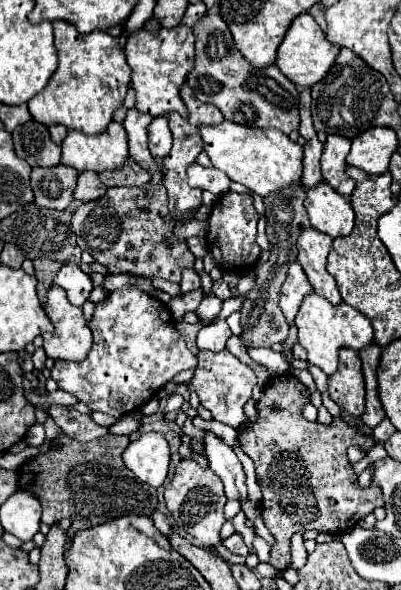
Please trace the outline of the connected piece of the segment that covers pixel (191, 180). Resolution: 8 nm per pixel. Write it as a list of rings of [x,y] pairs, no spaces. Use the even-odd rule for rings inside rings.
[[[192,164],[188,168],[188,184],[192,188],[210,190],[212,194],[224,194],[230,190],[232,180],[218,168],[204,168],[200,164]]]

